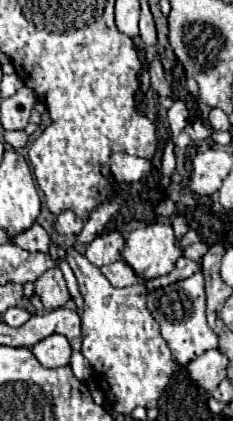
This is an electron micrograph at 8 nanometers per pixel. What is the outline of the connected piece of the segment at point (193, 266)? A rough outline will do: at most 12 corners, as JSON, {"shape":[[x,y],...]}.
{"shape":[[179,258],[169,274],[145,280],[147,292],[175,284],[199,270],[189,258]]}

